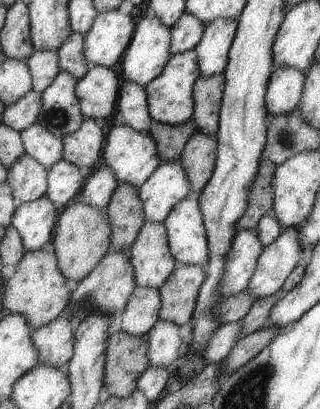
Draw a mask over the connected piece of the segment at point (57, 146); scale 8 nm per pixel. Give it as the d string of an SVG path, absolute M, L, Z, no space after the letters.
M40 123L22 131L22 140L26 146L26 153L42 162L46 168L52 170L58 162L64 160L64 140L62 136L52 134L50 130L42 128Z

